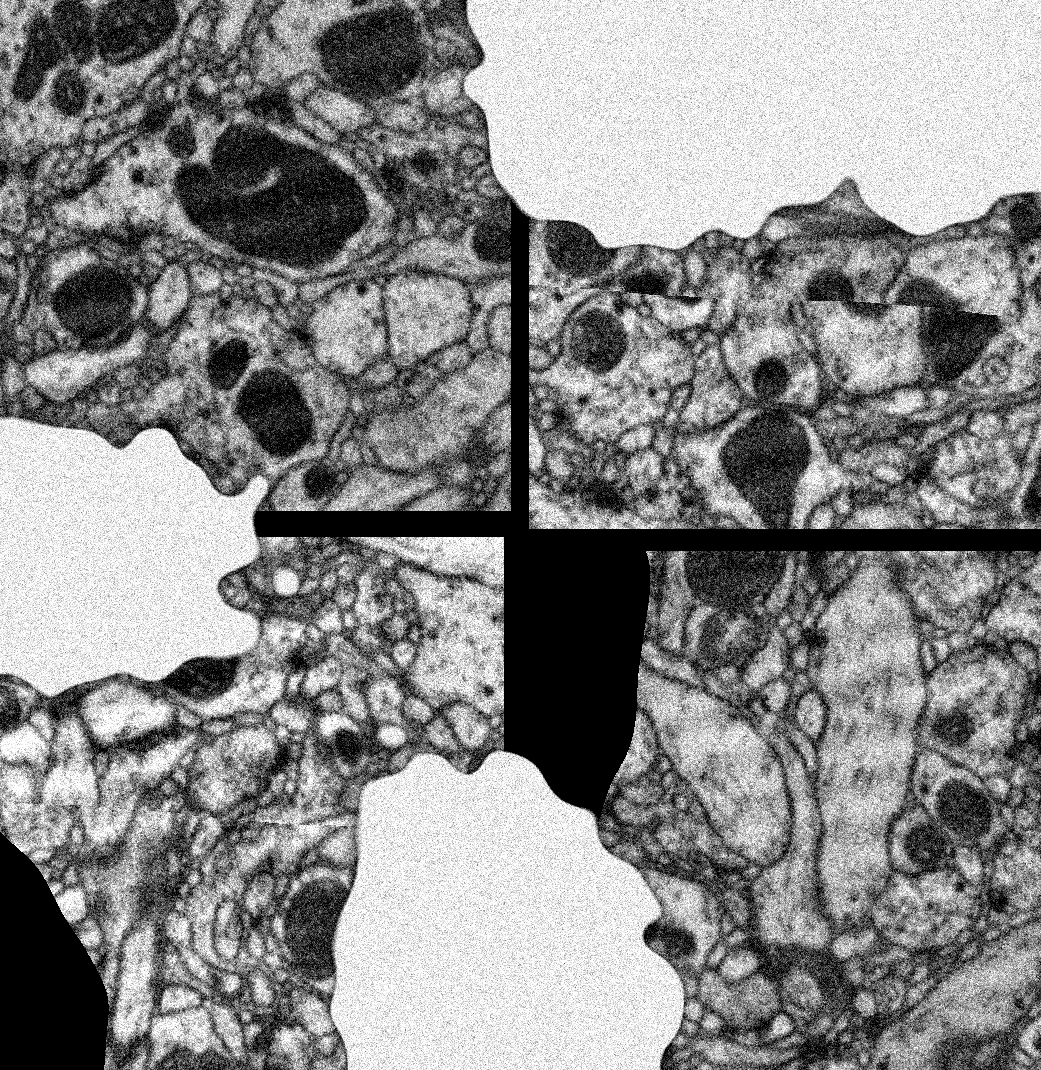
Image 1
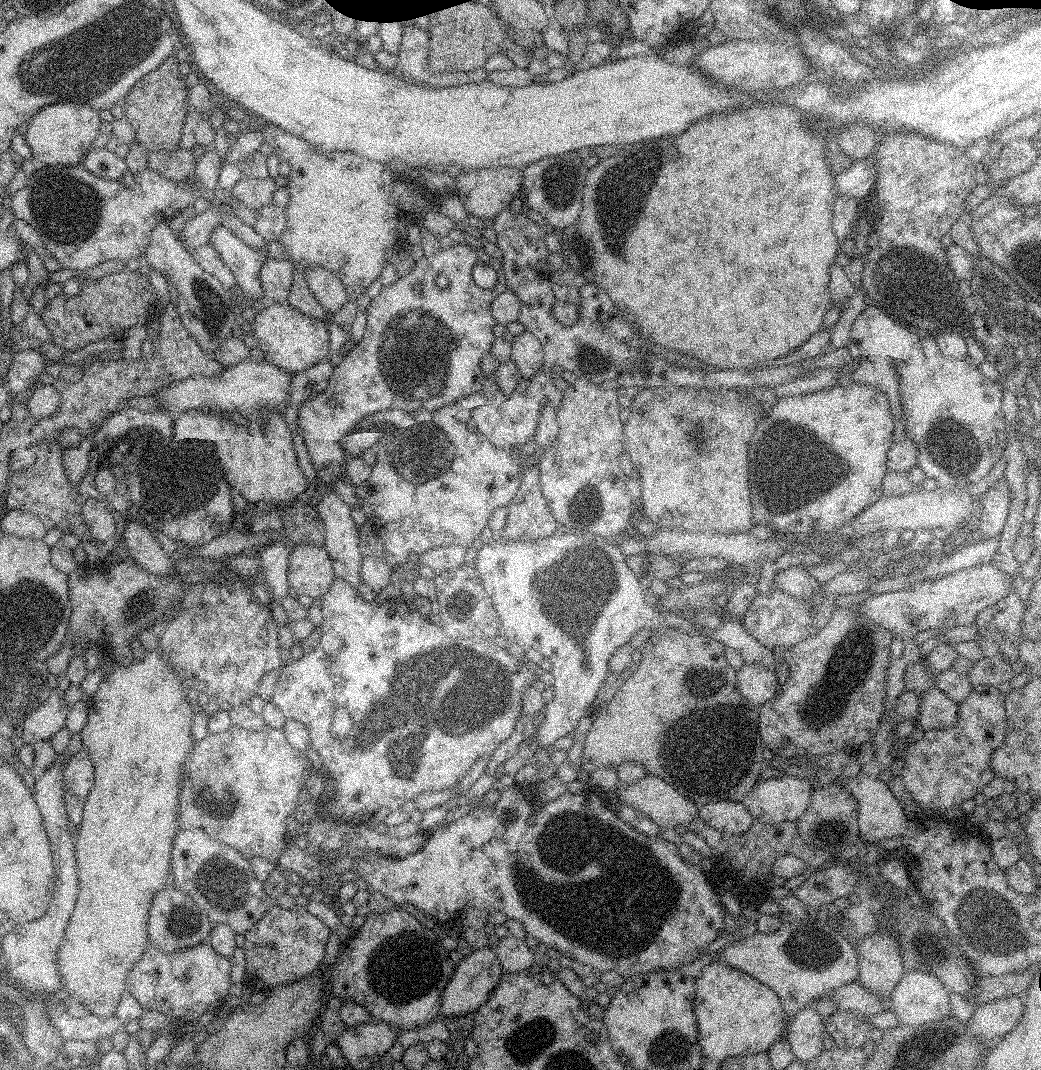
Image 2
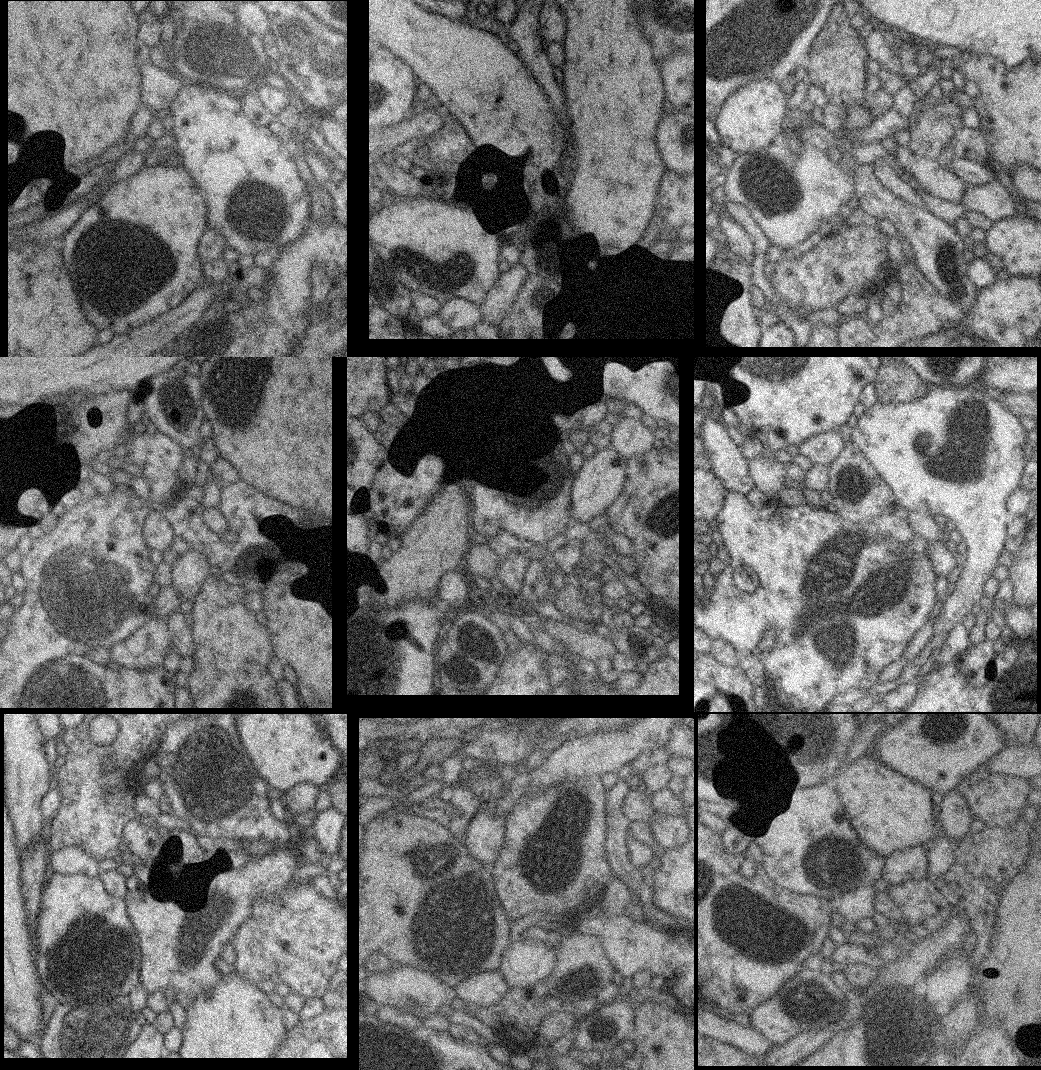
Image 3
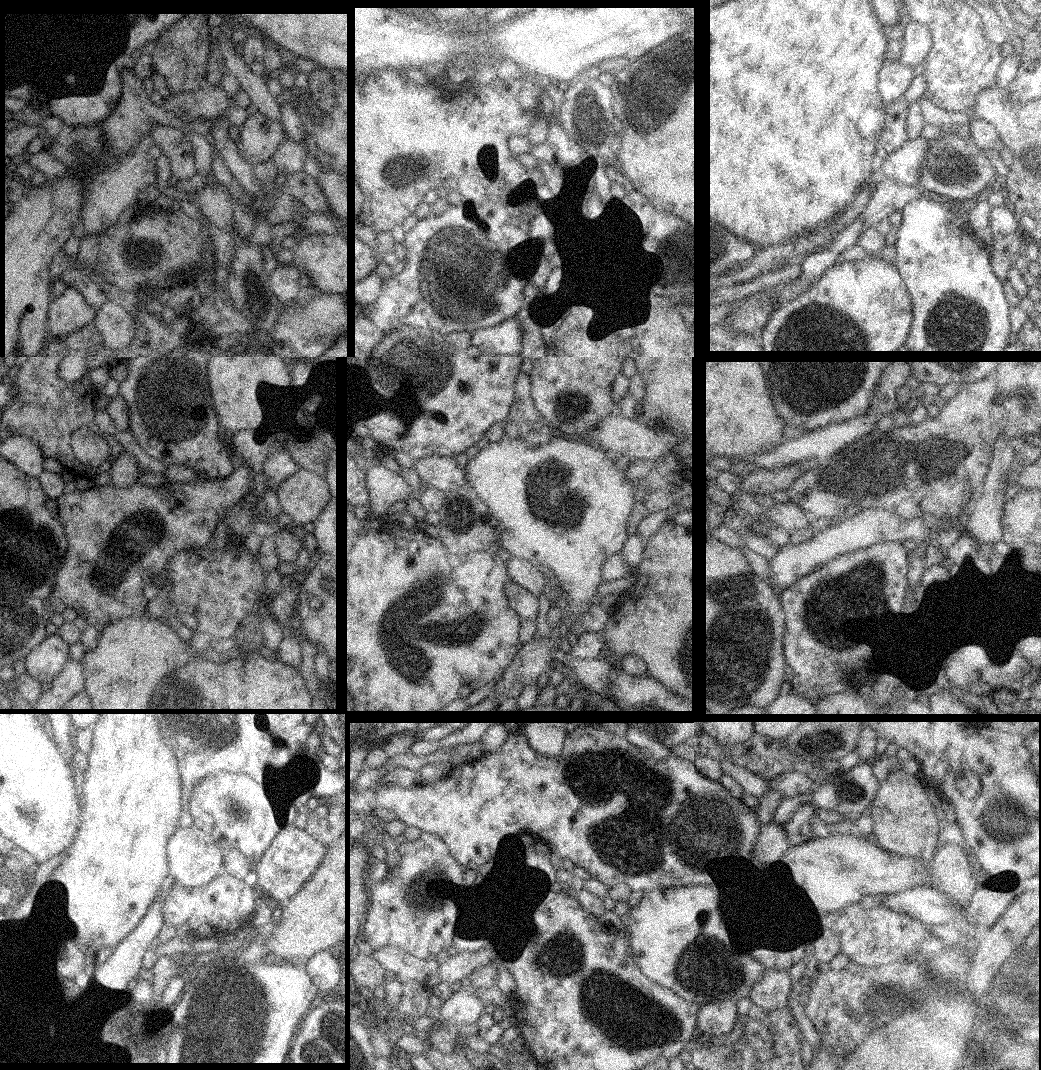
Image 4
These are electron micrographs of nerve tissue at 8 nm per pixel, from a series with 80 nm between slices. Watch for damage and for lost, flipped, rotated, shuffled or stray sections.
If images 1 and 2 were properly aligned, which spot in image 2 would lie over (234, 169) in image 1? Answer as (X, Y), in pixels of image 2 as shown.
(558, 852)

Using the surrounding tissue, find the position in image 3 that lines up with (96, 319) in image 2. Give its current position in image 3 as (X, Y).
(830, 281)

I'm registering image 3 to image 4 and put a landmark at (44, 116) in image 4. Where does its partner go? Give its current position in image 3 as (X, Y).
(714, 155)

